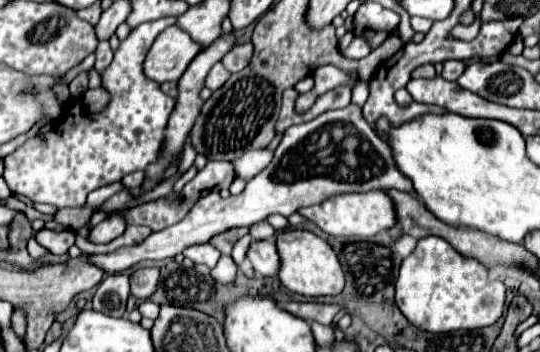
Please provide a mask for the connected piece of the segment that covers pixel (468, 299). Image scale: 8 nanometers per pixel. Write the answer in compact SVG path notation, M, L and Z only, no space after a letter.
M424 237L416 249L402 261L396 281L396 305L404 317L432 333L456 329L478 329L496 323L504 313L506 287L502 281L492 281L488 269L476 259L460 255L442 237Z

